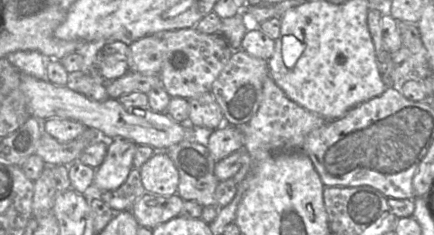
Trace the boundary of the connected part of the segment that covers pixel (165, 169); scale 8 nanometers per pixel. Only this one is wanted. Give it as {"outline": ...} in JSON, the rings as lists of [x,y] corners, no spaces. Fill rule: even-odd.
{"outline":[[[155,151],[139,171],[146,193],[162,196],[177,193],[179,174],[165,151]]]}

